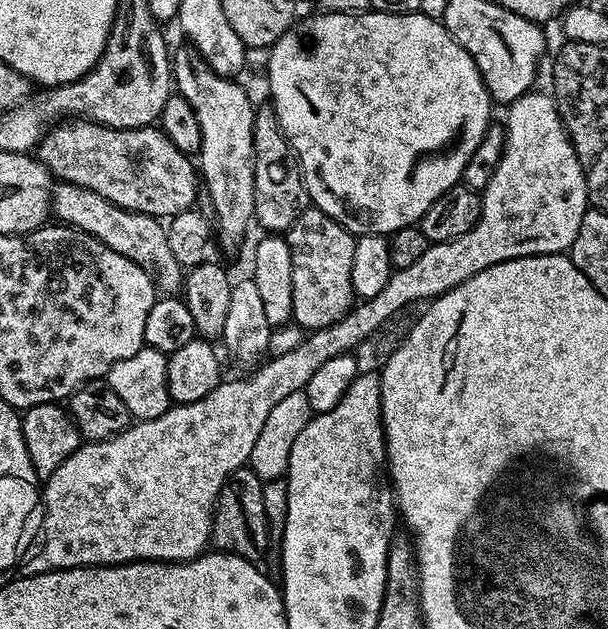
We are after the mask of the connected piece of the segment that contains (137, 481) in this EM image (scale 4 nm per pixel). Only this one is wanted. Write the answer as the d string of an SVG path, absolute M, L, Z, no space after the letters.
M533 89L527 95L518 97L513 103L507 104L506 111L508 111L508 120L503 120L502 123L504 128L504 152L498 161L498 169L494 169L490 181L482 189L480 216L469 231L462 233L462 237L454 237L454 241L429 245L422 253L422 257L418 257L418 261L414 261L414 265L406 265L406 269L401 271L393 270L390 281L386 281L386 285L382 285L381 291L374 293L374 297L369 299L360 299L348 310L348 316L342 321L338 321L326 329L318 329L307 334L292 352L284 353L282 356L271 356L268 359L269 363L267 361L261 362L256 369L258 371L250 379L232 379L229 383L228 380L221 381L214 390L206 393L206 397L202 397L202 401L169 406L168 411L162 413L162 417L133 422L125 431L120 431L117 435L111 435L109 439L81 442L80 448L74 453L70 453L70 457L66 457L66 461L62 461L62 465L58 465L58 469L54 469L52 476L43 484L42 511L44 507L44 516L40 519L40 532L33 537L32 544L29 547L27 544L23 548L22 558L18 563L19 574L21 576L37 575L47 571L61 571L62 569L74 569L75 567L113 567L119 563L139 563L141 561L184 563L188 559L197 559L199 555L205 554L212 537L212 512L216 510L218 493L222 489L224 482L230 477L230 473L234 473L239 467L245 466L249 462L254 441L257 440L258 433L261 432L262 425L265 424L266 417L270 414L270 409L273 409L274 405L278 404L278 401L289 396L290 393L303 391L312 374L324 362L330 361L330 357L338 357L339 355L355 352L357 350L355 347L362 346L383 323L390 322L407 303L416 303L419 299L431 301L440 295L445 295L450 289L461 287L470 277L490 269L490 265L498 265L502 261L521 259L531 255L558 255L567 252L571 248L574 237L578 237L578 225L582 225L582 217L590 210L590 204L584 167L578 161L572 138L568 136L568 130L564 128L564 122L556 108L556 100L551 94L545 93L543 95L539 89Z

